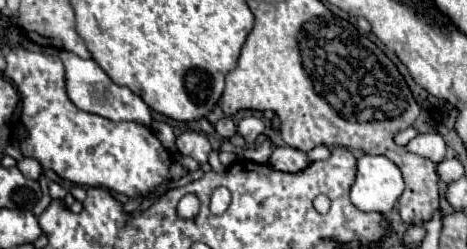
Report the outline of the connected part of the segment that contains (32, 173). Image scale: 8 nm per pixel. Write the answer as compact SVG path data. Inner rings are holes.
M24 158L22 162L18 162L18 170L20 170L22 174L26 174L26 178L38 180L38 178L42 176L42 166L40 166L40 162L34 160L34 158Z

